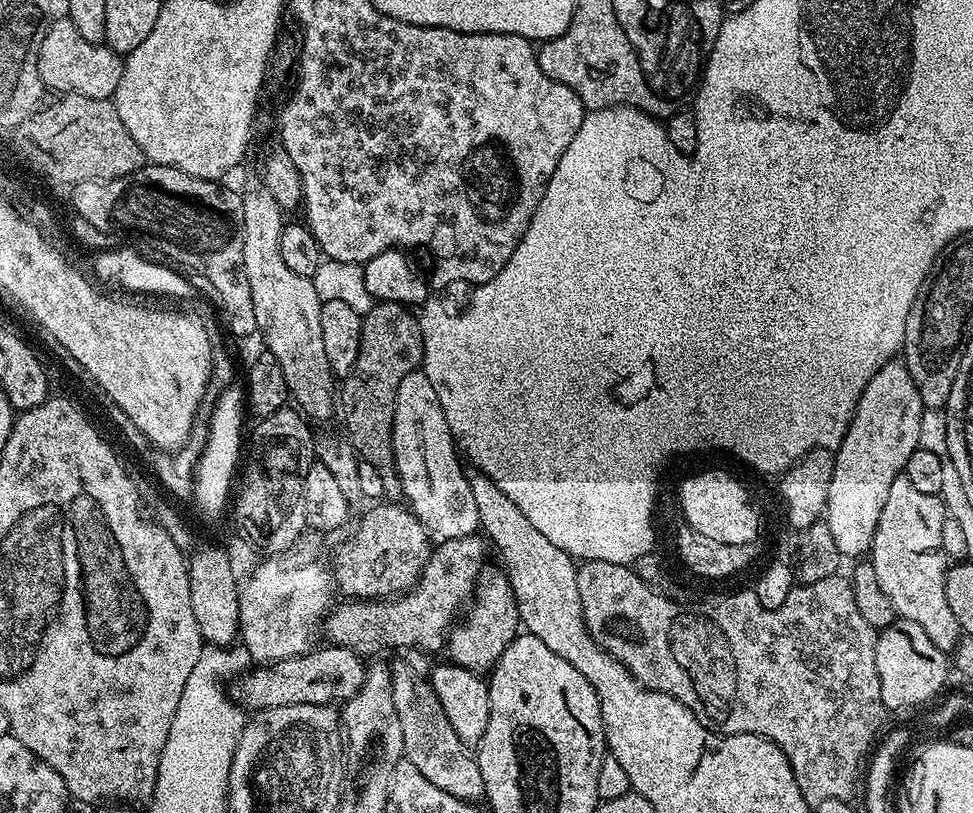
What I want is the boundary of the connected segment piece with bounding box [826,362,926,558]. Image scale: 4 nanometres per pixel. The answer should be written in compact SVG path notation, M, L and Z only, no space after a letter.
M889 362L882 365L870 378L866 390L856 404L848 433L835 449L836 465L830 482L830 498L826 509L826 523L841 557L863 557L871 553L874 530L878 530L878 517L894 478L902 475L910 454L921 443L920 427L924 424L926 409L914 386L914 378L904 363Z

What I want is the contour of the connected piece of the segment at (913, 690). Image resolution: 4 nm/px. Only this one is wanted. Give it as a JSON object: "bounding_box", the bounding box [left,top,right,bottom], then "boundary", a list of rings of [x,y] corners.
{"bounding_box":[876,618,950,704],"boundary":[[[897,618],[892,625],[879,629],[876,637],[876,661],[883,676],[884,700],[888,704],[911,704],[923,700],[939,686],[945,686],[950,672],[949,657],[918,626],[918,622]]]}

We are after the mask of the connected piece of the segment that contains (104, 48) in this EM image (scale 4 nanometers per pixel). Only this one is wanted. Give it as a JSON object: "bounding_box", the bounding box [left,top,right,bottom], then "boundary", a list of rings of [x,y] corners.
{"bounding_box":[38,18,124,100],"boundary":[[[67,18],[53,19],[38,50],[38,74],[42,74],[45,89],[52,91],[53,88],[56,94],[99,100],[115,97],[123,69],[124,60],[107,43],[82,38],[78,26]]]}

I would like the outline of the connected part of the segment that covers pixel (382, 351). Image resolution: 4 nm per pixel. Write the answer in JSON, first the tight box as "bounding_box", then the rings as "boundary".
{"bounding_box":[338,300,424,502],"boundary":[[[382,300],[376,302],[362,316],[362,338],[358,346],[358,362],[354,370],[343,377],[338,392],[338,404],[344,408],[344,424],[348,427],[346,439],[356,451],[357,457],[378,469],[382,477],[385,497],[396,502],[404,495],[400,475],[394,458],[394,406],[398,398],[398,386],[406,374],[417,371],[424,363],[424,339],[417,313],[407,304]]]}

